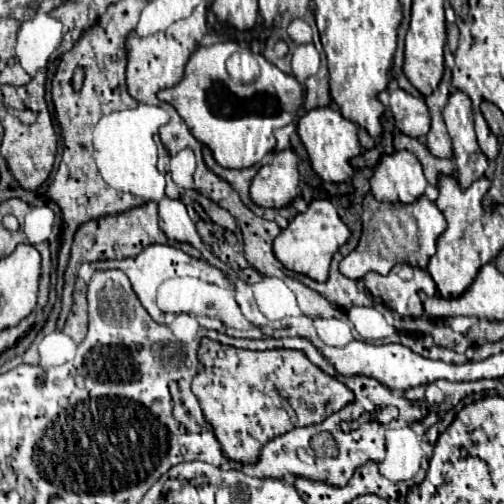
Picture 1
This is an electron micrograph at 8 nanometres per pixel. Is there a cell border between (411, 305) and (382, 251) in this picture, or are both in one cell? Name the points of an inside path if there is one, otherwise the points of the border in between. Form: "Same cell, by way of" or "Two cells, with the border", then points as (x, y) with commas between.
Two cells, with the border (361, 282), (364, 278), (364, 275), (367, 275), (368, 273), (376, 272), (380, 275), (387, 275), (392, 269)

